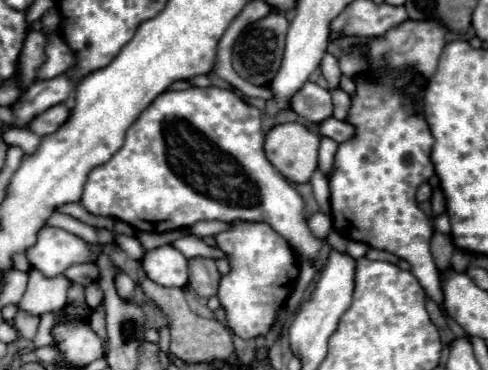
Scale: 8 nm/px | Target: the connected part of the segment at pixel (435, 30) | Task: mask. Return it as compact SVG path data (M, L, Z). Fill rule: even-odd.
M406 19L404 23L388 29L384 35L374 37L362 47L366 49L366 61L368 61L368 71L360 73L354 77L356 91L352 95L352 105L346 117L346 123L354 127L354 137L340 143L336 157L334 157L334 167L328 173L328 187L330 187L330 209L332 209L332 225L334 229L350 241L362 241L374 249L380 251L390 251L398 259L404 259L410 263L410 273L420 281L424 287L428 299L440 303L442 301L442 291L440 291L440 281L438 281L438 269L434 265L432 253L430 253L430 237L434 233L432 221L424 215L424 211L416 203L416 189L420 183L428 181L434 175L434 165L430 161L430 149L434 145L434 137L428 129L428 123L422 115L422 95L424 95L424 85L430 81L430 77L436 71L438 57L446 45L446 33L444 25L440 21L412 21ZM414 71L420 73L424 79L424 85L416 89L416 85L404 85L408 93L412 93L412 101L404 101L392 85L404 77L404 73Z

